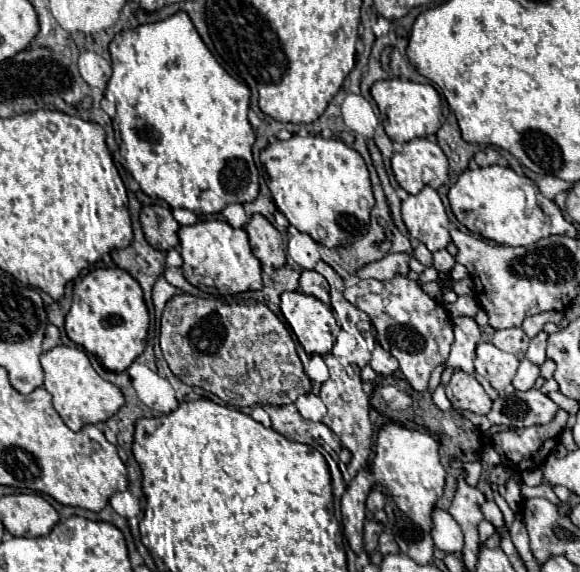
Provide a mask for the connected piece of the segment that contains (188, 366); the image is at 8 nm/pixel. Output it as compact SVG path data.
M175 295L163 311L159 341L169 369L185 385L197 385L235 407L287 405L311 391L289 329L265 303L231 307L221 299Z

